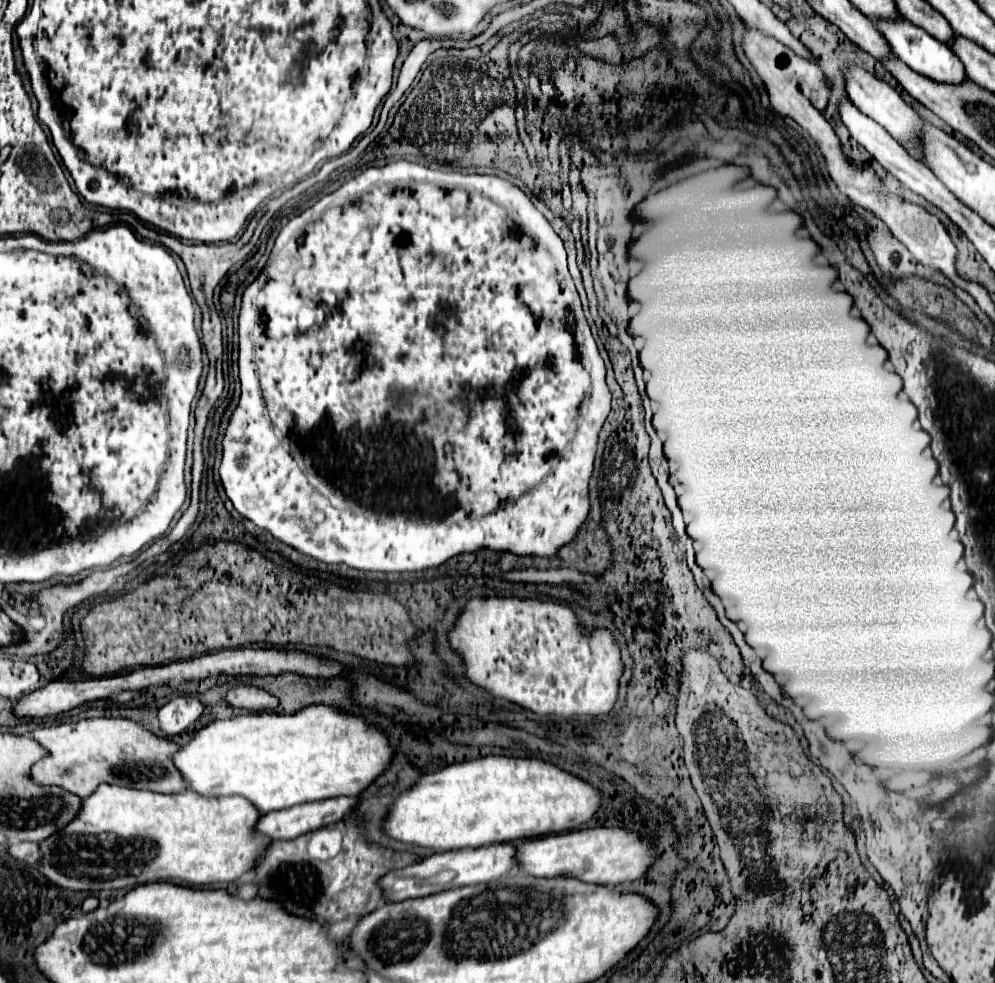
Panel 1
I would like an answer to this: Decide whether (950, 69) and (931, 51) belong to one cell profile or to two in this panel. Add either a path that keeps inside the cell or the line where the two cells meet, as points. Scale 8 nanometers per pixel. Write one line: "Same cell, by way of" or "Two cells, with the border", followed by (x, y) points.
Same cell, by way of (941, 60)

